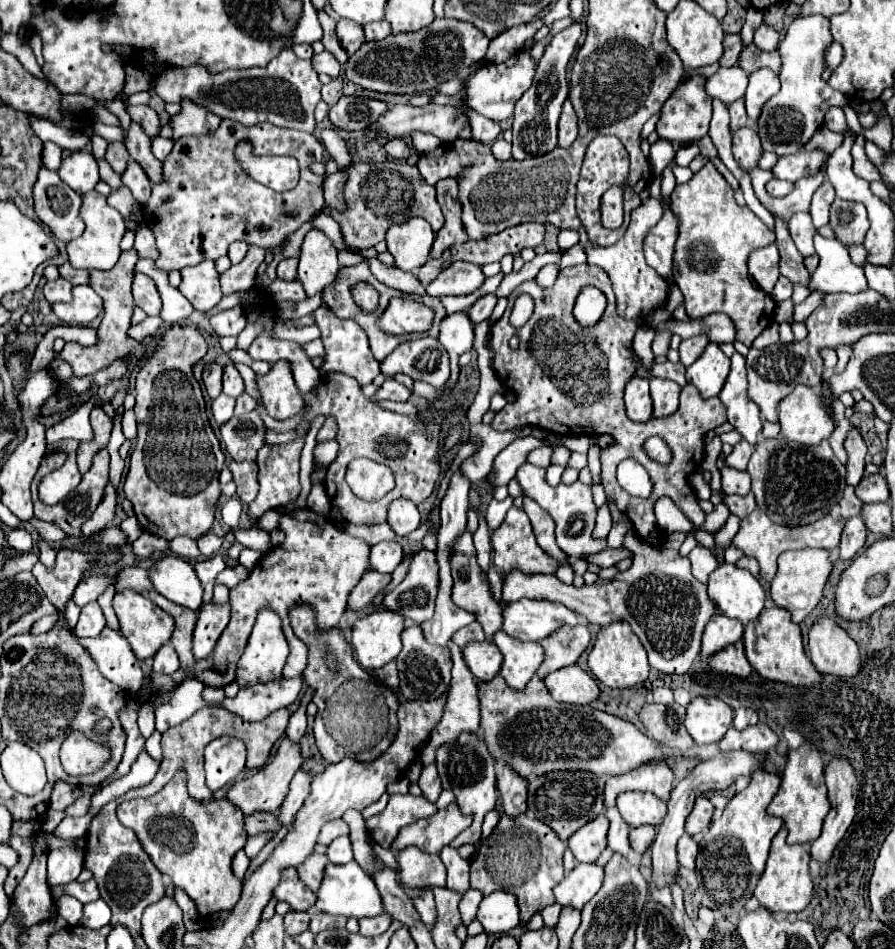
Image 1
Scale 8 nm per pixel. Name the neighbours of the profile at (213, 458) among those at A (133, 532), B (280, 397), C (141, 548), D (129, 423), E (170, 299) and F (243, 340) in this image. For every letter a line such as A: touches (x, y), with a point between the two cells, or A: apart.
A: touches (138, 522)
B: apart
C: touches (156, 535)
D: touches (136, 423)
E: touches (178, 322)
F: apart

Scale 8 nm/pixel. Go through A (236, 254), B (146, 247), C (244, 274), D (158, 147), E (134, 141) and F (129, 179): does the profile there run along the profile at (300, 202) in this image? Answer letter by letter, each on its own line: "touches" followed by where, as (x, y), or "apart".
A: touches (235, 241)
B: touches (154, 240)
C: touches (258, 247)
D: touches (170, 152)
E: touches (160, 174)
F: touches (150, 195)

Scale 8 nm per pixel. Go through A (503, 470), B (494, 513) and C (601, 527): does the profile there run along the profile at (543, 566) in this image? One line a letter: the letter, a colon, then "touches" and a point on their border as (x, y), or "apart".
A: apart
B: touches (503, 520)
C: apart

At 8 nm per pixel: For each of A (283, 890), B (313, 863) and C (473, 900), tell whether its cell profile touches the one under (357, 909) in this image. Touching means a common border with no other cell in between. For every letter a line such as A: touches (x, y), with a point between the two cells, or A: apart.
A: touches (315, 901)
B: touches (323, 877)
C: apart

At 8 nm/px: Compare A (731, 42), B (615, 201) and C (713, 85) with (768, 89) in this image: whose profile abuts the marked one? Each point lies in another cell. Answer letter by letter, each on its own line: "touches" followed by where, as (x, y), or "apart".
A: apart
B: apart
C: touches (746, 86)

